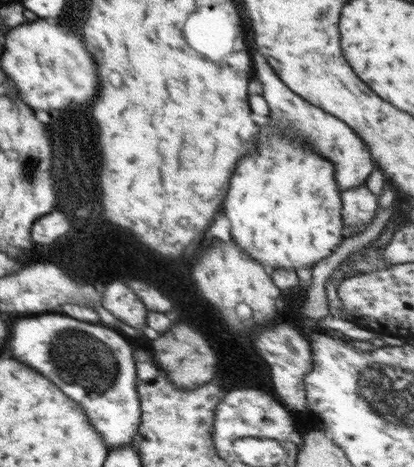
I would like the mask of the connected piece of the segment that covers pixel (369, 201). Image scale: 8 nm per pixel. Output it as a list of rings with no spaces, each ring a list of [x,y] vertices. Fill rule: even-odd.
[[[366,184],[342,191],[341,199],[343,226],[354,229],[356,234],[365,230],[368,223],[372,223],[382,200],[380,196],[373,194]]]

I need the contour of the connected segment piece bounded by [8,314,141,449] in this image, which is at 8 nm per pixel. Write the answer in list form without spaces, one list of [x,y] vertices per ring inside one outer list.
[[[42,314],[14,322],[8,348],[14,358],[36,368],[60,386],[68,398],[84,406],[89,422],[92,418],[106,447],[116,449],[134,440],[141,424],[141,405],[137,394],[134,340],[125,332],[60,314]]]

